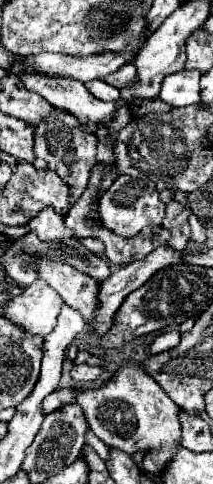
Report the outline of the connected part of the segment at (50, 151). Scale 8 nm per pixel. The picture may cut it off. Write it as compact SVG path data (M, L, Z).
M52 107L50 115L36 125L34 133L34 153L36 157L42 157L52 171L56 171L66 183L70 183L72 199L70 205L76 203L76 199L82 195L82 191L88 185L90 167L94 163L94 147L96 147L96 135L86 131L78 117L70 115L68 111L60 111L58 107Z

